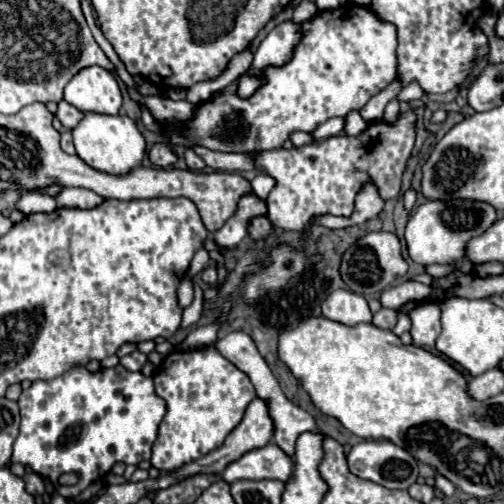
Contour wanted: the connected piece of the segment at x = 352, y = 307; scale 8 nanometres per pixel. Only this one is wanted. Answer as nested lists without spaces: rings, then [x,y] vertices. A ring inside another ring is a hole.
[[[332,291],[328,299],[324,299],[322,315],[330,321],[338,321],[342,325],[358,325],[358,323],[370,323],[372,313],[368,309],[368,301],[362,295],[356,295],[352,291]]]

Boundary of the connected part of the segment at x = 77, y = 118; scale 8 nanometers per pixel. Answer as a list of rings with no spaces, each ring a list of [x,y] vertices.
[[[60,101],[60,103],[58,103],[58,113],[56,113],[56,117],[62,121],[62,125],[65,128],[72,130],[82,121],[84,113],[82,113],[80,109],[72,107],[70,103]]]

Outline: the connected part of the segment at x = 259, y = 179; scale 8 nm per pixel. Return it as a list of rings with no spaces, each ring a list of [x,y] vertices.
[[[258,173],[254,179],[252,179],[252,187],[254,187],[254,193],[260,197],[260,199],[266,199],[268,193],[272,191],[272,187],[276,185],[276,181],[268,175],[268,173]]]

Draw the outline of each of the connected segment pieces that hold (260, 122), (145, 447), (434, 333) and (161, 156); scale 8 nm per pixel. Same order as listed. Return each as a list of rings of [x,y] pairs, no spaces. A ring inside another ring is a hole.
[[[346,3],[338,9],[318,11],[312,19],[300,25],[300,41],[294,47],[292,59],[278,67],[264,69],[264,85],[254,91],[252,97],[240,99],[238,95],[238,79],[216,91],[210,99],[202,101],[188,123],[180,127],[162,125],[164,137],[168,137],[170,145],[200,145],[212,151],[224,153],[248,153],[258,155],[264,151],[280,149],[294,131],[314,131],[318,125],[332,117],[344,117],[350,111],[360,111],[370,97],[386,89],[396,79],[396,47],[398,35],[396,27],[388,21],[382,21],[370,7]]]
[[[122,365],[96,373],[78,367],[50,381],[34,381],[22,391],[18,405],[22,421],[12,463],[28,465],[32,471],[46,475],[62,497],[80,495],[118,461],[126,465],[148,461],[166,411],[164,399],[154,391],[152,377],[128,371]],[[70,471],[80,473],[80,481],[74,487],[58,487],[58,477]]]
[[[434,303],[414,307],[410,313],[412,319],[412,339],[414,345],[434,349],[434,343],[440,335],[440,309]]]
[[[158,143],[150,149],[148,153],[150,161],[156,165],[156,167],[172,167],[174,161],[176,161],[176,155],[172,153],[172,147],[166,145],[166,143]]]

